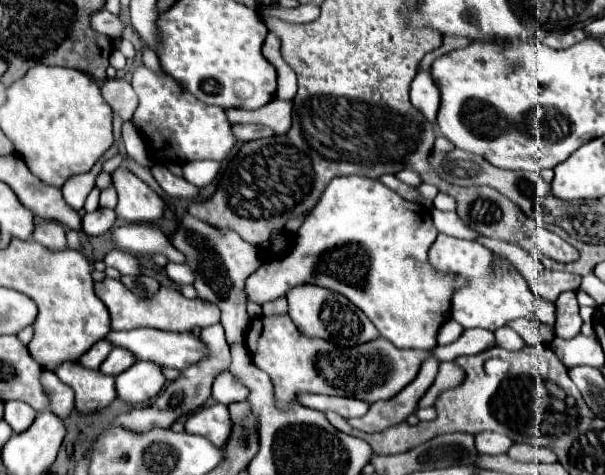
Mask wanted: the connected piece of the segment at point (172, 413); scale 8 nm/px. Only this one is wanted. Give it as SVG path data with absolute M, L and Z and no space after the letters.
M220 322L213 325L213 327L201 329L199 339L207 345L207 357L203 357L203 361L199 361L199 363L189 365L187 369L183 369L183 371L181 371L181 377L175 379L175 381L171 381L171 383L159 393L159 397L155 399L153 407L139 407L139 409L133 409L131 413L123 413L123 415L119 415L109 427L121 425L121 427L127 427L127 429L131 429L131 431L147 431L147 429L151 429L153 425L157 425L157 427L171 427L171 423L173 423L175 419L179 419L181 415L187 415L187 413L195 411L197 407L201 407L201 405L209 399L209 395L211 395L213 379L215 379L221 371L230 368L231 353L230 347L227 345L227 341L225 341L225 332Z

